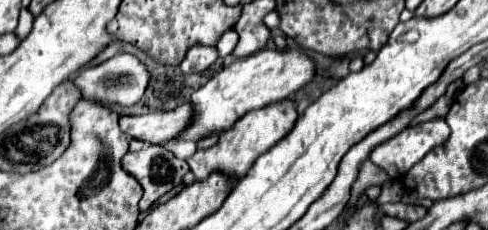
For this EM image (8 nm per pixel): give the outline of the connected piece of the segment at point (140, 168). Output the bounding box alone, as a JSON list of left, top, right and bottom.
[122,145,190,211]

